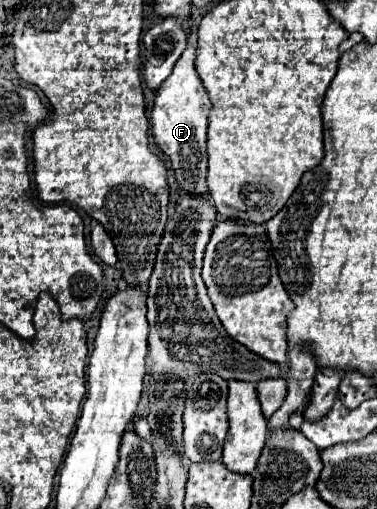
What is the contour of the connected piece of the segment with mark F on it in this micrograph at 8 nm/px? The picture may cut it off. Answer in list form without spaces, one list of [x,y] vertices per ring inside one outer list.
[[[187,46],[181,58],[175,62],[171,76],[159,86],[155,106],[151,112],[153,136],[159,148],[171,158],[177,184],[187,194],[207,194],[207,152],[205,152],[205,138],[207,138],[207,116],[211,110],[209,96],[199,80],[195,70],[195,56],[197,46]]]

